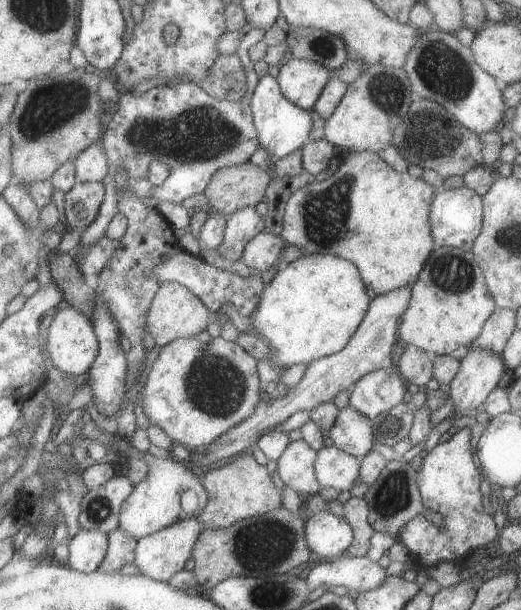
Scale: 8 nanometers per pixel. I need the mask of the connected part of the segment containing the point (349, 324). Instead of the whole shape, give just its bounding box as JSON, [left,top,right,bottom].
[236,253,372,368]

